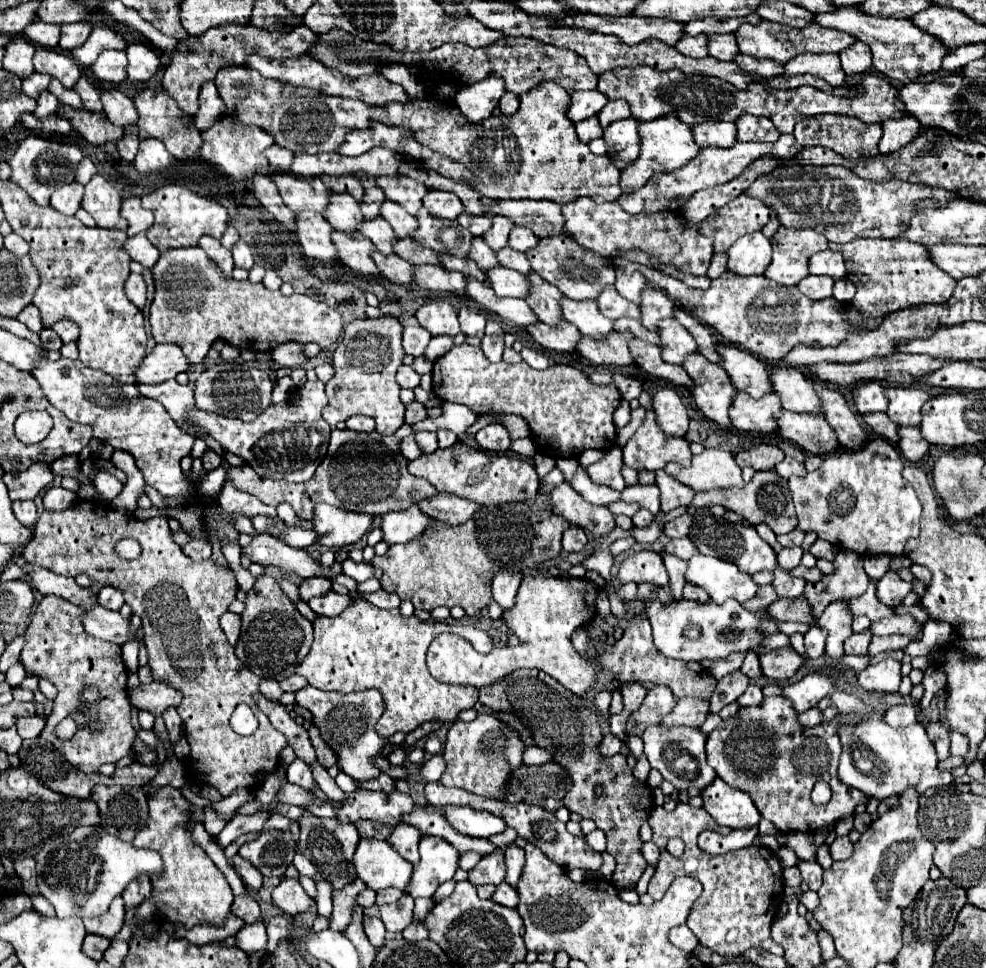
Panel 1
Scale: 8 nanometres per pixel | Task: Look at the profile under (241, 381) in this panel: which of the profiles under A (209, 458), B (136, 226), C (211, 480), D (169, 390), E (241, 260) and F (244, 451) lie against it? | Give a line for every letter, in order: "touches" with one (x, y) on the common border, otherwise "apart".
A: apart
B: apart
C: apart
D: touches (194, 395)
E: apart
F: touches (233, 418)

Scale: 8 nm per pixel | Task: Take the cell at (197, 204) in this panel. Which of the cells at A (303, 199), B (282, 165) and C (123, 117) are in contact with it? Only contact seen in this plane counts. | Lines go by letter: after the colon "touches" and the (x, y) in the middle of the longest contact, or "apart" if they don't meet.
A: apart
B: apart
C: apart

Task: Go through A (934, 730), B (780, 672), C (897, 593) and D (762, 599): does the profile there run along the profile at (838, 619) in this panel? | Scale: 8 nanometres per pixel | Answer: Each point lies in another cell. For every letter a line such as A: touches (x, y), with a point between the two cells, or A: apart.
A: apart
B: apart
C: apart
D: apart

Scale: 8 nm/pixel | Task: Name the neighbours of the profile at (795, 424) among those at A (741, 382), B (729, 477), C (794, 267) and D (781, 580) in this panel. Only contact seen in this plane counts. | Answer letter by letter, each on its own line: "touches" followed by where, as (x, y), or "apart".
A: apart
B: apart
C: apart
D: apart

